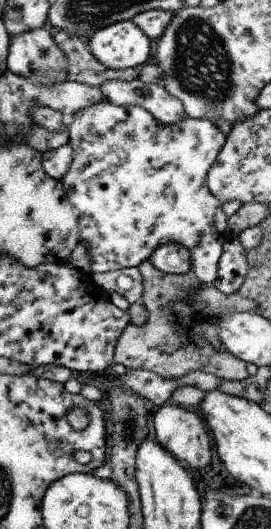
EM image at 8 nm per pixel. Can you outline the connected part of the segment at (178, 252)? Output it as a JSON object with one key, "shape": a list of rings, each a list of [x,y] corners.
{"shape":[[[169,243],[160,246],[151,253],[150,261],[165,274],[191,273],[190,252],[183,245]]]}

